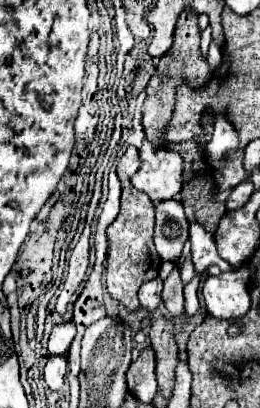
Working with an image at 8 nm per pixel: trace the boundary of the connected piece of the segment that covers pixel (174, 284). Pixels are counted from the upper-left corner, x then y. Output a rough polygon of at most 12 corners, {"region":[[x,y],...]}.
{"region":[[178,260],[164,280],[162,300],[170,316],[184,312],[182,280]]}

